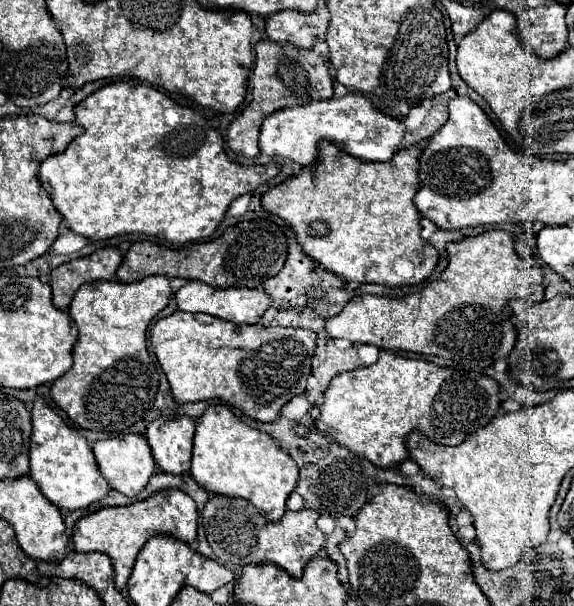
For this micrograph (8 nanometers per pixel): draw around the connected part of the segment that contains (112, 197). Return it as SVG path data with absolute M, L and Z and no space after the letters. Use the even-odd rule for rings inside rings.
M120 80L120 82L106 84L104 88L96 90L94 94L84 98L80 104L76 104L76 120L74 122L80 124L84 128L84 132L78 138L74 138L64 152L48 156L42 162L42 166L40 166L40 182L42 182L44 190L50 192L52 200L54 200L54 206L58 208L58 212L68 222L68 228L72 232L92 240L92 242L106 240L106 238L120 236L120 234L148 234L148 236L152 236L152 238L156 238L160 242L170 242L170 244L188 244L188 242L208 238L220 226L220 222L222 222L222 218L224 218L224 214L226 214L232 200L236 200L238 196L242 196L246 192L256 190L262 182L268 182L270 178L274 178L282 168L282 164L278 164L278 162L270 162L270 164L264 164L264 166L242 166L242 164L230 160L226 156L226 152L224 152L222 134L216 128L212 128L210 122L198 110L176 104L170 96L166 96L164 92L160 92L154 86L144 84L144 82L132 84L132 82Z

